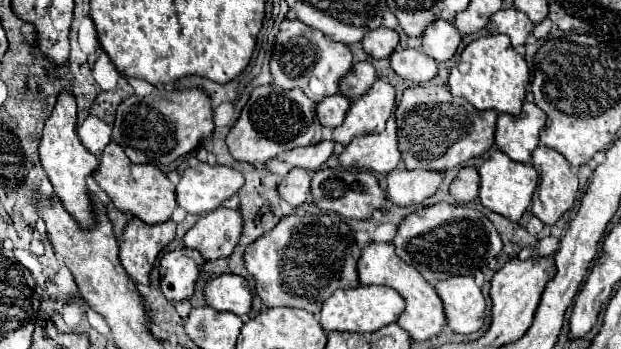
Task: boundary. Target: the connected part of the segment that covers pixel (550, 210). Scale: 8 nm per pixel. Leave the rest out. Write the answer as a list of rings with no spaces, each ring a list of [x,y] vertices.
[[[538,146],[532,154],[532,166],[540,174],[532,214],[544,224],[556,220],[572,208],[578,194],[578,176],[572,172],[568,160],[546,146]]]

